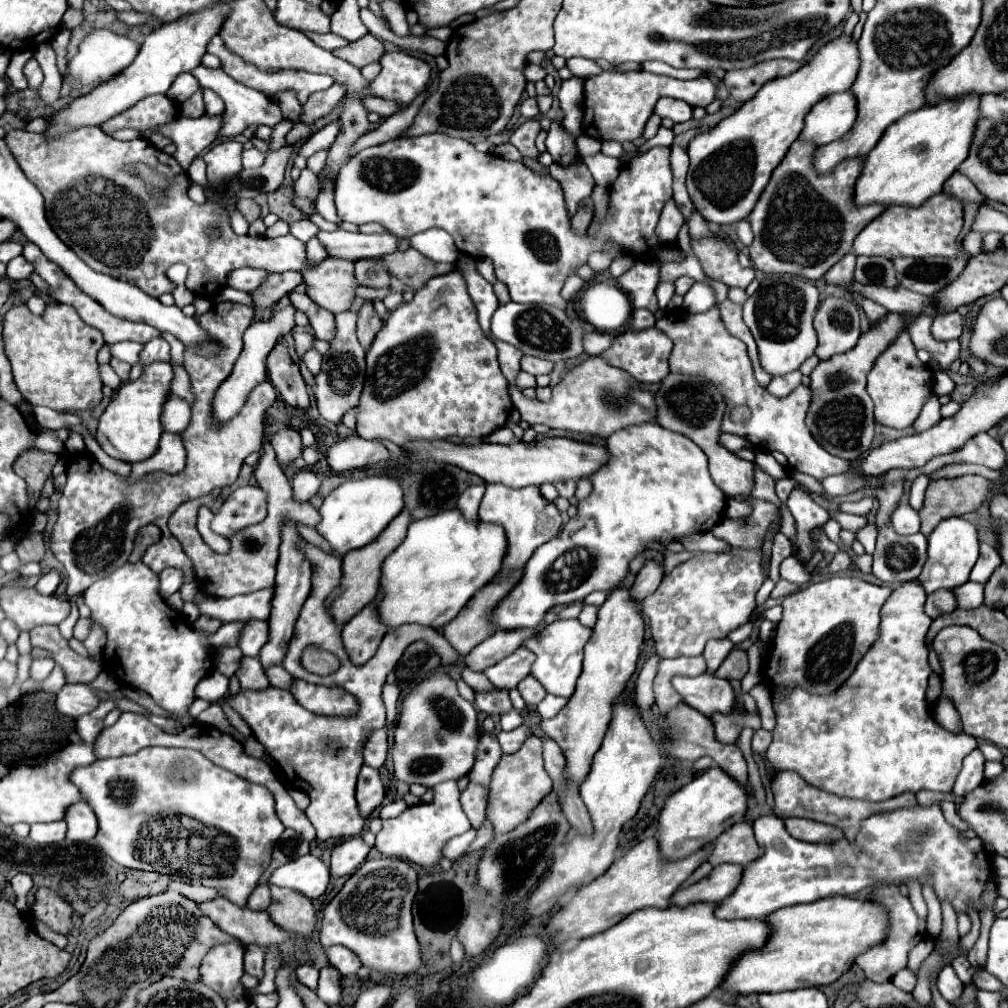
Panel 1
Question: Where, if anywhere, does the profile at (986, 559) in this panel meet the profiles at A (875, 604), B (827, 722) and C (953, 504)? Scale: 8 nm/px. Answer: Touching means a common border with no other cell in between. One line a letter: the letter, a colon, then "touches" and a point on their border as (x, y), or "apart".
A: apart
B: apart
C: apart

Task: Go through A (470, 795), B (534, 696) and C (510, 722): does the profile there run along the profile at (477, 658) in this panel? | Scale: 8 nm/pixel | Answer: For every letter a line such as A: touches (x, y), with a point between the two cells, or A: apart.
A: apart
B: apart
C: apart

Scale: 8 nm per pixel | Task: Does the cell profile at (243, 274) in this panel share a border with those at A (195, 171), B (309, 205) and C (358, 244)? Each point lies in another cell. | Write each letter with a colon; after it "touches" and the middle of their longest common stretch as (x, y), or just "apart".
A: apart
B: apart
C: apart

